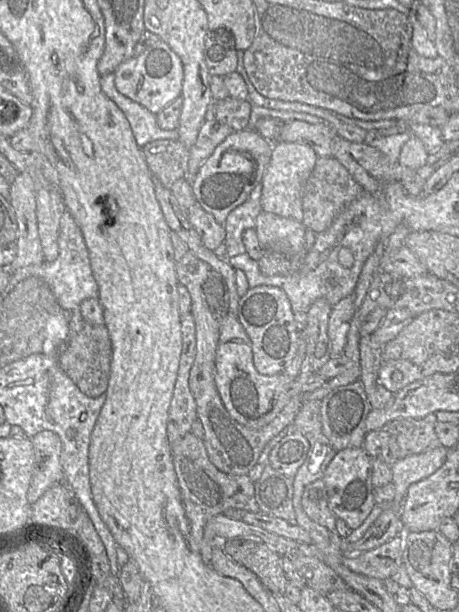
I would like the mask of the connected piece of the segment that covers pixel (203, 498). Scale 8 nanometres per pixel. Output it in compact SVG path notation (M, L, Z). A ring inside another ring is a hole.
M188 432L171 447L181 500L190 523L191 536L204 563L210 565L212 549L223 547L227 540L210 533L210 519L228 509L260 512L255 499L254 483L247 475L230 475L218 470L209 460L203 440Z

